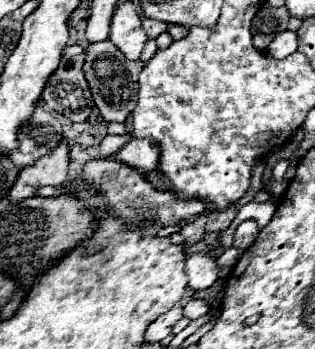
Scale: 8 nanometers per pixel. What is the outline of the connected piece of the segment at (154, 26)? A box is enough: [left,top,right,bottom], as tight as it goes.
[143,18,167,38]

